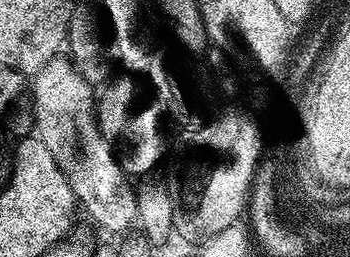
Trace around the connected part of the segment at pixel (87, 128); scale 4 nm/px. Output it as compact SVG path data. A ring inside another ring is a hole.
M69 57L48 60L32 76L32 126L44 148L60 164L60 172L64 172L72 188L75 203L86 209L87 216L96 225L122 236L133 231L138 220L136 190L122 168L115 147L98 128L94 90Z

